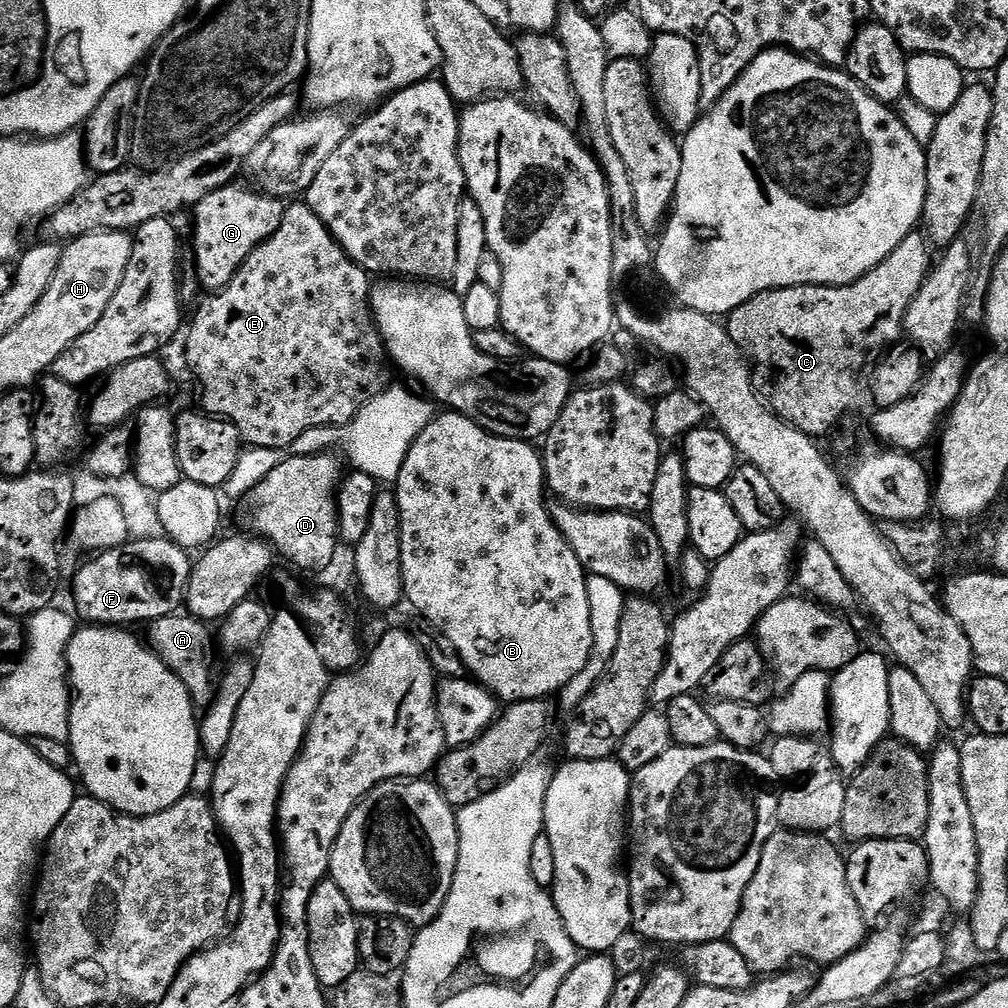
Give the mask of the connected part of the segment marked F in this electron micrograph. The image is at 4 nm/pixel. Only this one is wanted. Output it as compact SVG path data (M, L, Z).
M167 538L132 540L99 553L89 564L81 563L71 577L75 615L92 626L148 626L153 620L179 613L194 563L188 556L189 549Z

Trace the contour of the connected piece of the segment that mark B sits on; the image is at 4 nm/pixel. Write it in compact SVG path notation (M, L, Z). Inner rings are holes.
M444 410L430 422L430 426L426 426L426 430L422 430L422 434L418 434L414 446L410 446L410 454L406 454L406 462L402 462L398 478L394 481L400 511L400 565L407 603L412 603L428 619L425 621L451 642L476 683L487 688L500 702L542 700L551 697L551 692L552 695L559 693L586 666L594 646L588 597L589 577L578 562L574 550L570 550L566 538L553 522L549 505L544 505L544 462L541 453L532 448L535 447L527 440L507 440L504 436L495 436L475 424L468 416Z

